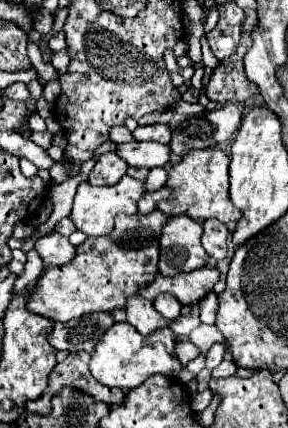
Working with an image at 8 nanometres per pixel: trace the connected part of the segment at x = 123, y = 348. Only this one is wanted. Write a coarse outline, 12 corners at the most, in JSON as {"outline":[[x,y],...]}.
{"outline":[[128,322],[104,332],[90,360],[100,384],[138,388],[176,376],[170,328],[142,336]]}

